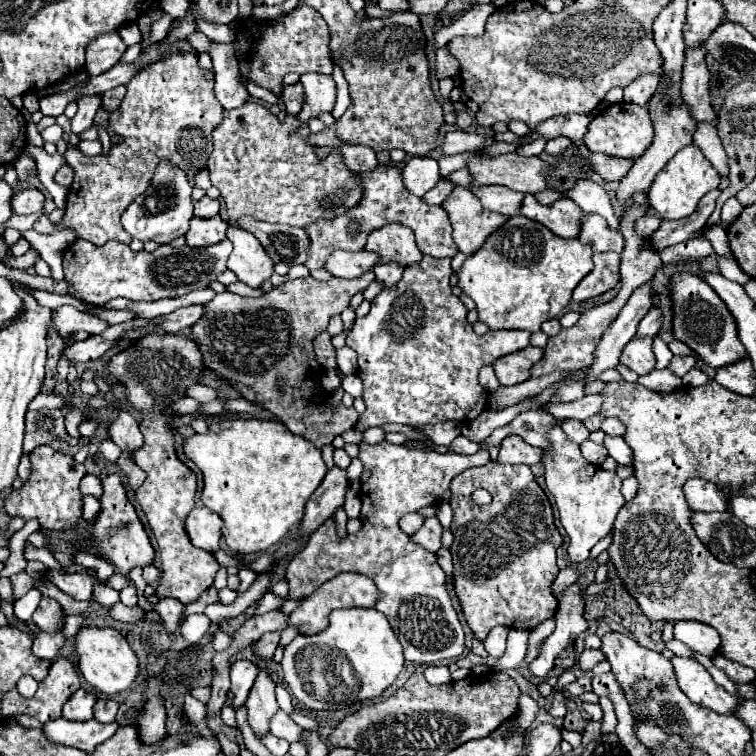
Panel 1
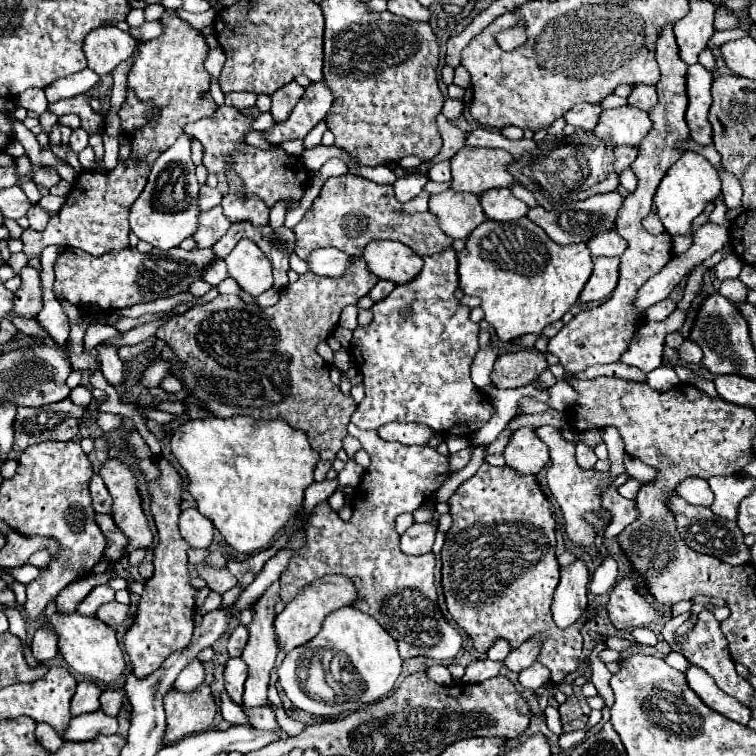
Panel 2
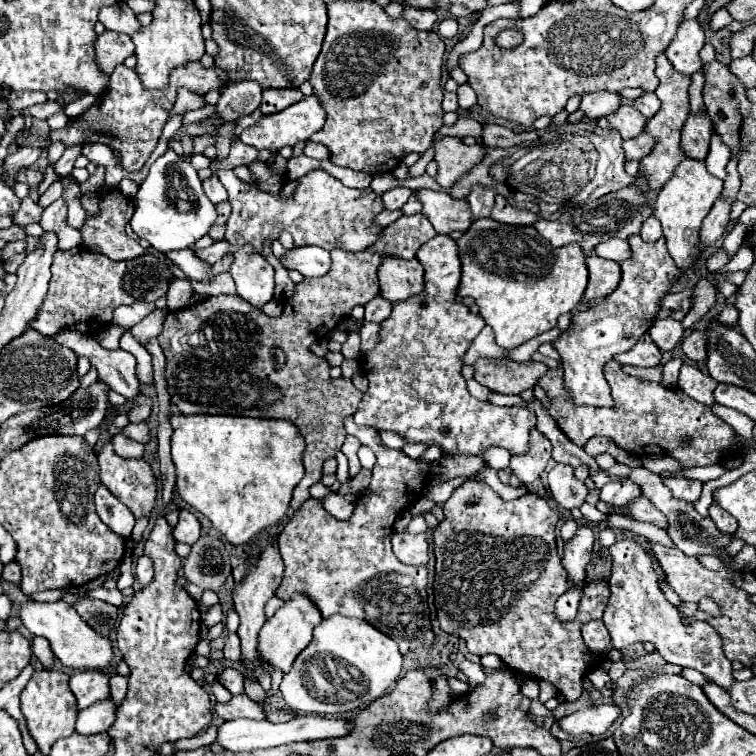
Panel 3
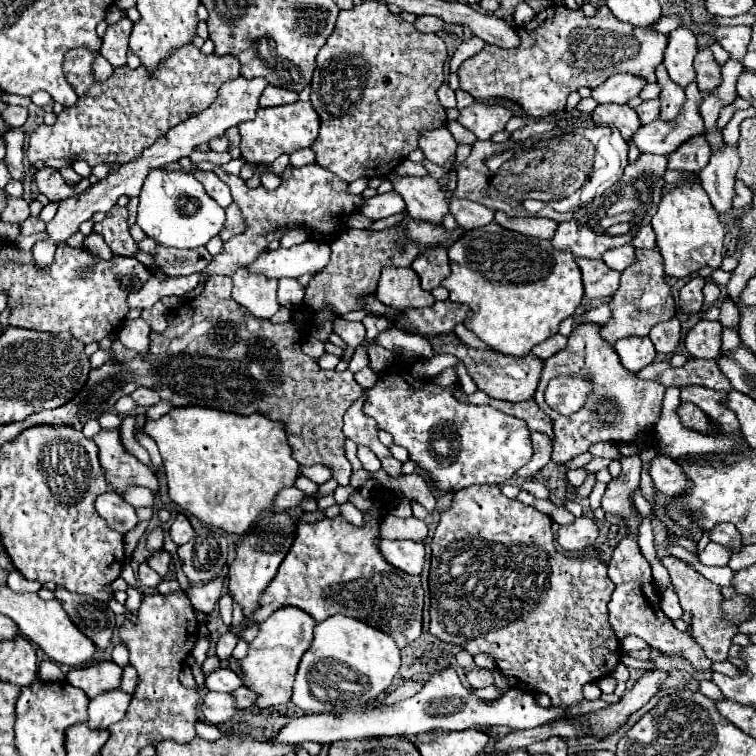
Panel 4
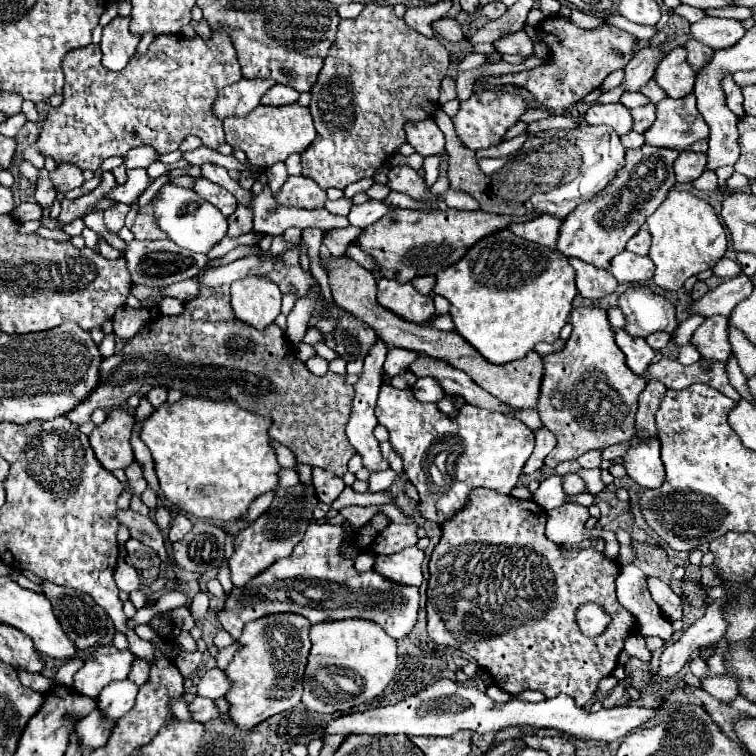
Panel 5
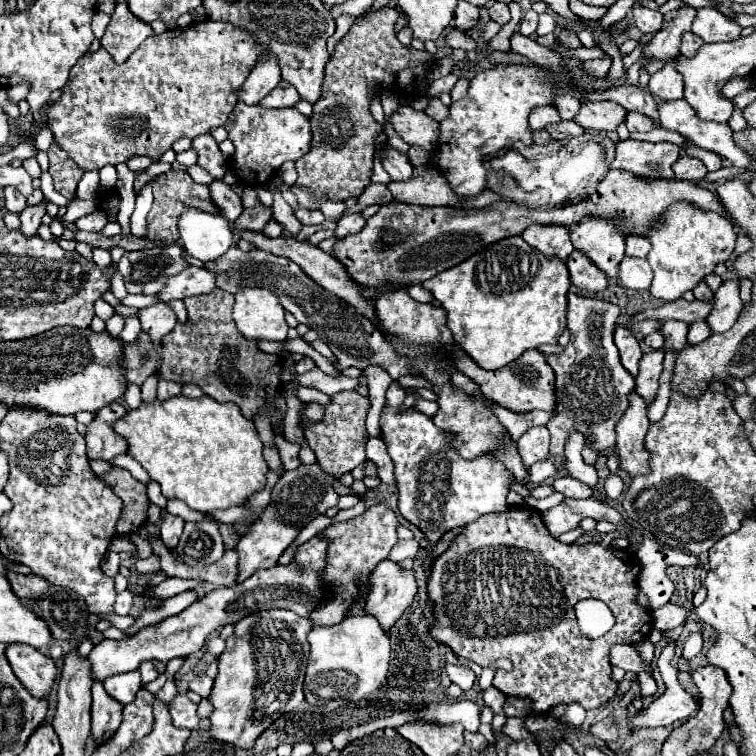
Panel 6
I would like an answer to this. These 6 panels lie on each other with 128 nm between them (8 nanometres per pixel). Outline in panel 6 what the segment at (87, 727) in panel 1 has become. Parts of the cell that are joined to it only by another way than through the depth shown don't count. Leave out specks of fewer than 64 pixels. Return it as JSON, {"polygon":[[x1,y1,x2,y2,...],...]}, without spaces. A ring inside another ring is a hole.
{"polygon":[[124,672,120,676,108,676,108,680,104,680,104,688,106,692,116,698,120,704,130,704,136,696,136,692,142,688,142,680,140,680,140,672]]}

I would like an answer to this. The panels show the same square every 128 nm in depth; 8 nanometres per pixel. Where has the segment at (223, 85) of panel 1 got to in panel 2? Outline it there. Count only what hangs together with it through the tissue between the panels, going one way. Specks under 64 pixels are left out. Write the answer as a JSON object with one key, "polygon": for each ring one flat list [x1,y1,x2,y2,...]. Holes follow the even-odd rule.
{"polygon":[[144,22,144,24,138,26,138,28,132,28,132,26,130,26,128,32,130,32,130,36,136,38,138,42,146,42,146,40,152,40,152,38,160,36,163,32,163,26,160,22],[230,92,230,94,226,94,226,106,246,110,256,104,256,98,258,98,258,94,254,94,254,92]]}

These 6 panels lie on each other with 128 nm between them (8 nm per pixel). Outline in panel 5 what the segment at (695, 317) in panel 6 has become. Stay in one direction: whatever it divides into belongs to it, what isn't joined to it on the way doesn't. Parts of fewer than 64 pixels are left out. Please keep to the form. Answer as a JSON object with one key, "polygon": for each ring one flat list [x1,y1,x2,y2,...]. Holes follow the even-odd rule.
{"polygon":[[740,274,734,276,726,282,722,282,718,288,708,290,700,300,694,300,688,306,690,314,700,314,704,318,714,316,714,314,724,314,730,316,732,308,742,302,744,298,748,298,752,292,752,282,748,276]]}

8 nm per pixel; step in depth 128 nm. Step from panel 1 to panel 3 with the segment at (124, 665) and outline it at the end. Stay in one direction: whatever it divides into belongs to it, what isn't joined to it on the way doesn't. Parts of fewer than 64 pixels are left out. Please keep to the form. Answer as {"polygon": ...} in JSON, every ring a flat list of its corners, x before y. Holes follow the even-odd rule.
{"polygon":[[28,600,26,604,20,606,18,610,18,618,22,620,22,624,30,630,30,634,34,636,42,636,50,642,50,648,54,652,54,656,66,666,66,668,74,668,74,670,104,670,110,660,112,660,112,646,110,640,96,634,80,616,78,612,58,600,58,602,36,602,36,600]]}

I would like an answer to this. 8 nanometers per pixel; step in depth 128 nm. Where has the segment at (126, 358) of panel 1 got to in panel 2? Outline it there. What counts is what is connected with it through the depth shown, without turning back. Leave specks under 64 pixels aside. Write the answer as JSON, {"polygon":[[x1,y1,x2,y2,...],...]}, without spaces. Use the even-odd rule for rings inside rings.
{"polygon":[[158,358,154,364,150,364,144,374,142,374,142,384,144,388,150,388,150,386,160,386,160,380,172,370,172,364,168,364,166,360],[164,458,158,460,160,478,150,482,152,494,152,516,158,528,158,544,154,548,154,574,144,584,144,592,138,602,138,612,134,616,132,626,124,634,124,650,130,656,132,672,136,678,146,678,160,668,160,664,176,650,182,650,192,640,194,630,194,594,196,588,188,582,188,542,178,532,178,516,180,516,180,490,182,478]]}

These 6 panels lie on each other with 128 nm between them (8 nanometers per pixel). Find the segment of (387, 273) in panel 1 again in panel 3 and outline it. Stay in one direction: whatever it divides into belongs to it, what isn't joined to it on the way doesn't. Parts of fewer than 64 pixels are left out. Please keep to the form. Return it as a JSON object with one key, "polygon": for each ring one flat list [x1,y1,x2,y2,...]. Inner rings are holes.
{"polygon":[[376,296,372,302,368,302,366,306,366,316,364,320,368,322,376,322,376,324,382,324,392,312,392,304,380,296]]}

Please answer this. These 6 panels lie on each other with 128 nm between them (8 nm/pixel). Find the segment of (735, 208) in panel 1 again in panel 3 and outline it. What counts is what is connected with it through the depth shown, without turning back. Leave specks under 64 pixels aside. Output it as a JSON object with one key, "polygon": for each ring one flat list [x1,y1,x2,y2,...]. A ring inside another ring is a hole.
{"polygon":[[712,132,712,140,710,140,710,152,704,160,706,164,706,170,710,174,714,174,716,178,724,180,726,178,726,164,728,164,728,158,730,158,730,148,720,140,720,134,718,132]]}

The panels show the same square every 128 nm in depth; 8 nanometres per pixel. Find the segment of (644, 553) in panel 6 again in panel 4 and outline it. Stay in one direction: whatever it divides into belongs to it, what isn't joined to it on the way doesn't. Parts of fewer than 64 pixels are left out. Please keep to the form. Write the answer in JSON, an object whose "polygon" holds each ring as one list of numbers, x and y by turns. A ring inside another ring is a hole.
{"polygon":[[580,516,580,518,574,518,574,522,568,526,558,526,556,534,558,534,556,540,564,550,580,552,586,546,594,544,594,540,598,536,598,526,594,524,592,518]]}

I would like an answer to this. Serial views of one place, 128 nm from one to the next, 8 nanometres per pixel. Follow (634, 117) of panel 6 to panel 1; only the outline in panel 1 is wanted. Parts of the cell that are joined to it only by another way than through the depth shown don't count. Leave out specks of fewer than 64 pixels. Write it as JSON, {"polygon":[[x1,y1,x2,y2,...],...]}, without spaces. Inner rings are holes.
{"polygon":[[642,74,636,82,632,82,624,88,624,102,646,106,658,88,658,82,660,82,660,76]]}

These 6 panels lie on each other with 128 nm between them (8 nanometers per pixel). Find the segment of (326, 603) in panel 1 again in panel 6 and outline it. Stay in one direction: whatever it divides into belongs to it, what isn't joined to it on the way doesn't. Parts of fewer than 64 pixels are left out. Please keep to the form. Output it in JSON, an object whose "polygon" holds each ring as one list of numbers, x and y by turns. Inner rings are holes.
{"polygon":[[260,610,244,616,244,620,234,624,234,634,226,640,226,648,218,656,218,676,208,696,210,704,214,706,214,712,210,714,210,736,214,740,250,750,258,736,270,728,274,720,304,702,302,682,310,654,310,644,306,640,310,630,312,624,308,618,296,616,292,610]]}

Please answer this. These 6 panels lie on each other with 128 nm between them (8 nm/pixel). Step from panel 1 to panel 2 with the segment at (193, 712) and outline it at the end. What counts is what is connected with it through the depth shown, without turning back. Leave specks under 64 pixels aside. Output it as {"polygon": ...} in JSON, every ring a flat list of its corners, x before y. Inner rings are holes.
{"polygon":[[192,660,192,664,188,664,188,668,184,668,178,674,174,686,178,690,182,690,182,692,190,692,190,690,198,688,202,682,204,682,204,668,202,668,202,664,198,660]]}

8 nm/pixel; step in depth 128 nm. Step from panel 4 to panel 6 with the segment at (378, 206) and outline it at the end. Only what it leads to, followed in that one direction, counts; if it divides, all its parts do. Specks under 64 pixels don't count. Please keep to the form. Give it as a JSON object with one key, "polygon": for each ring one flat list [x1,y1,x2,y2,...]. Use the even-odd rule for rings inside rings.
{"polygon":[[344,214,344,216,338,220,338,224,336,224,334,236,336,236,336,238,344,238,344,236,348,236,348,234,356,234,356,232,362,230,364,222,366,222,366,220,364,220,360,214]]}

